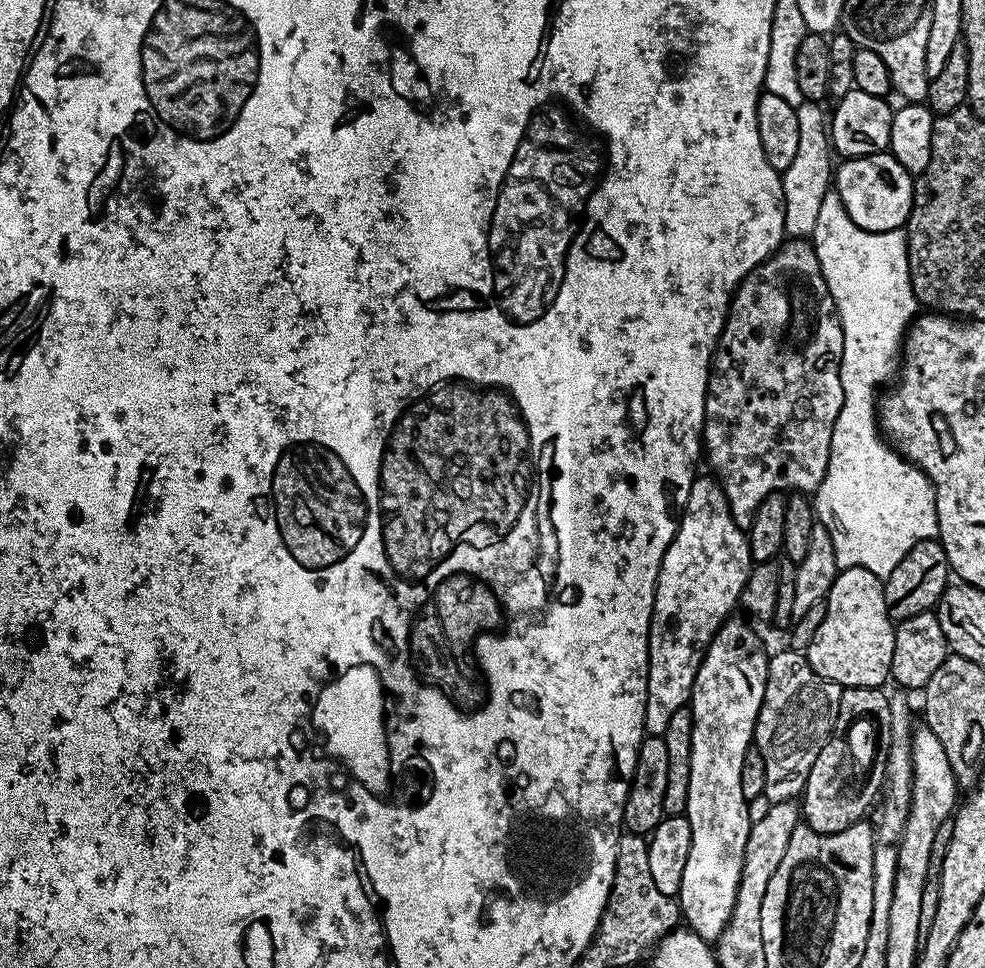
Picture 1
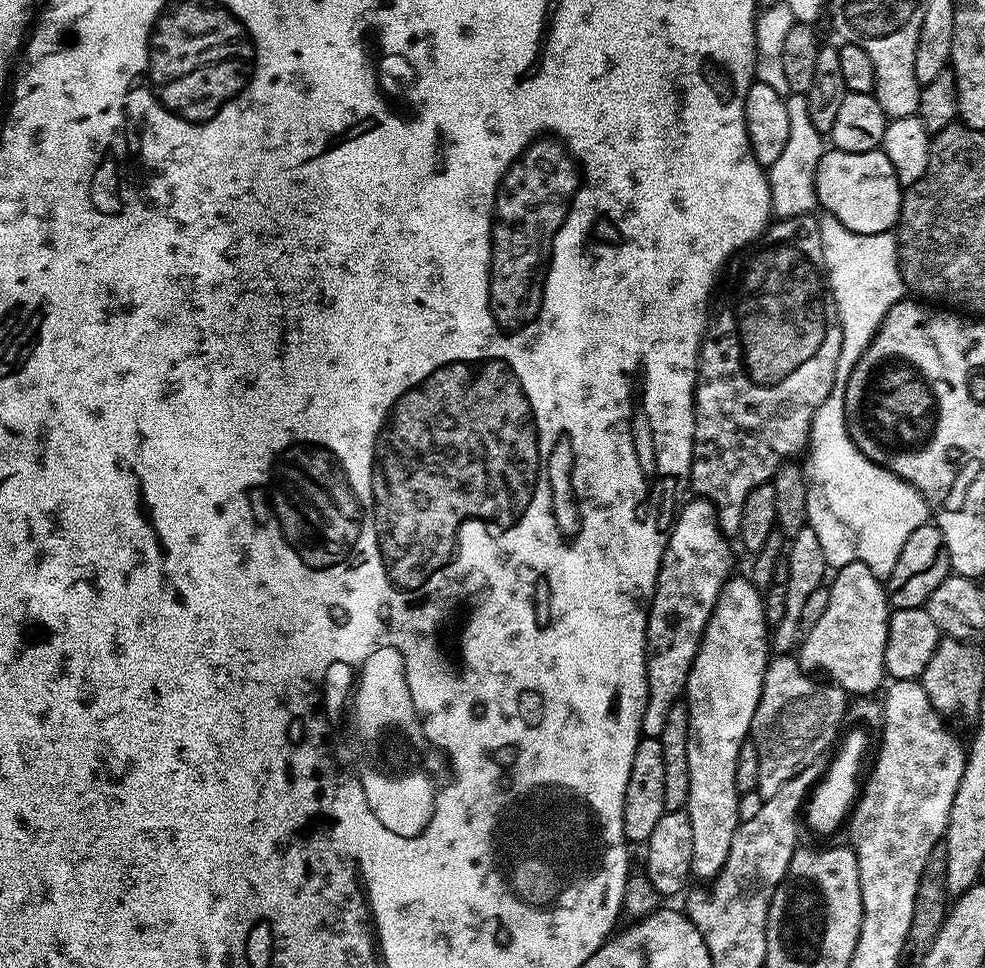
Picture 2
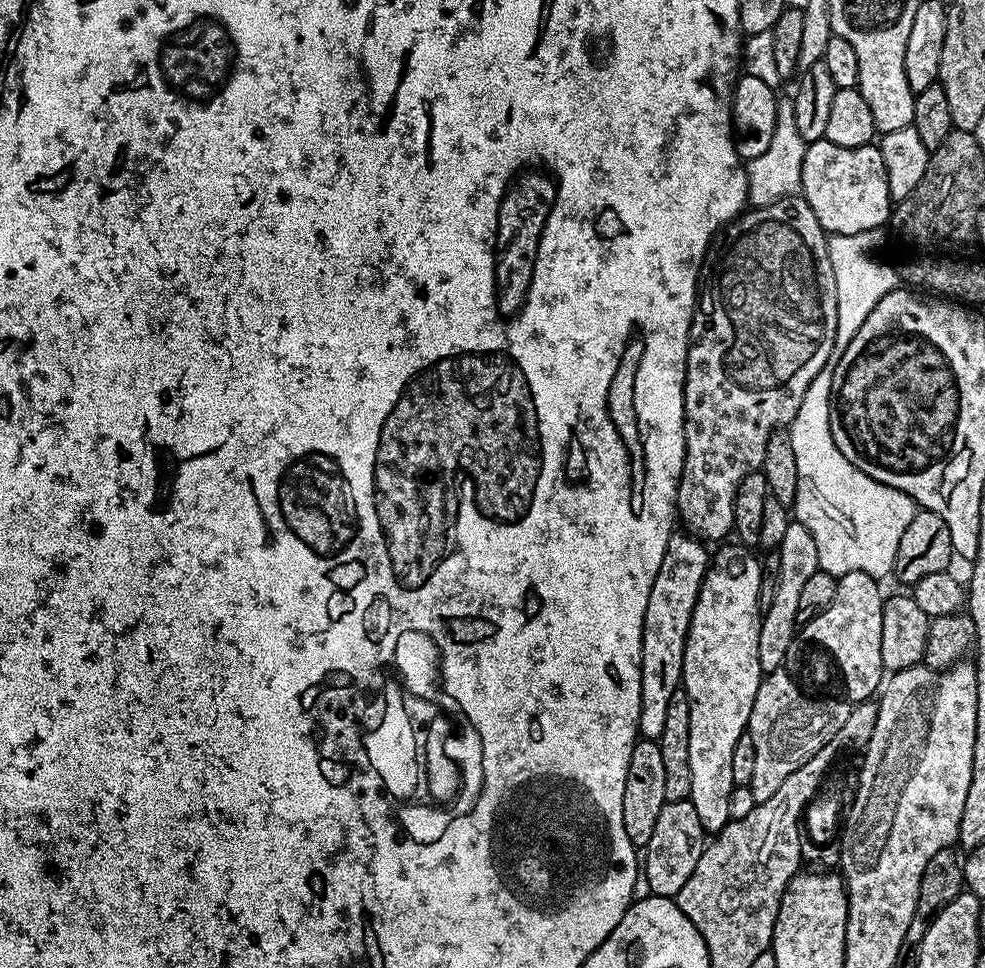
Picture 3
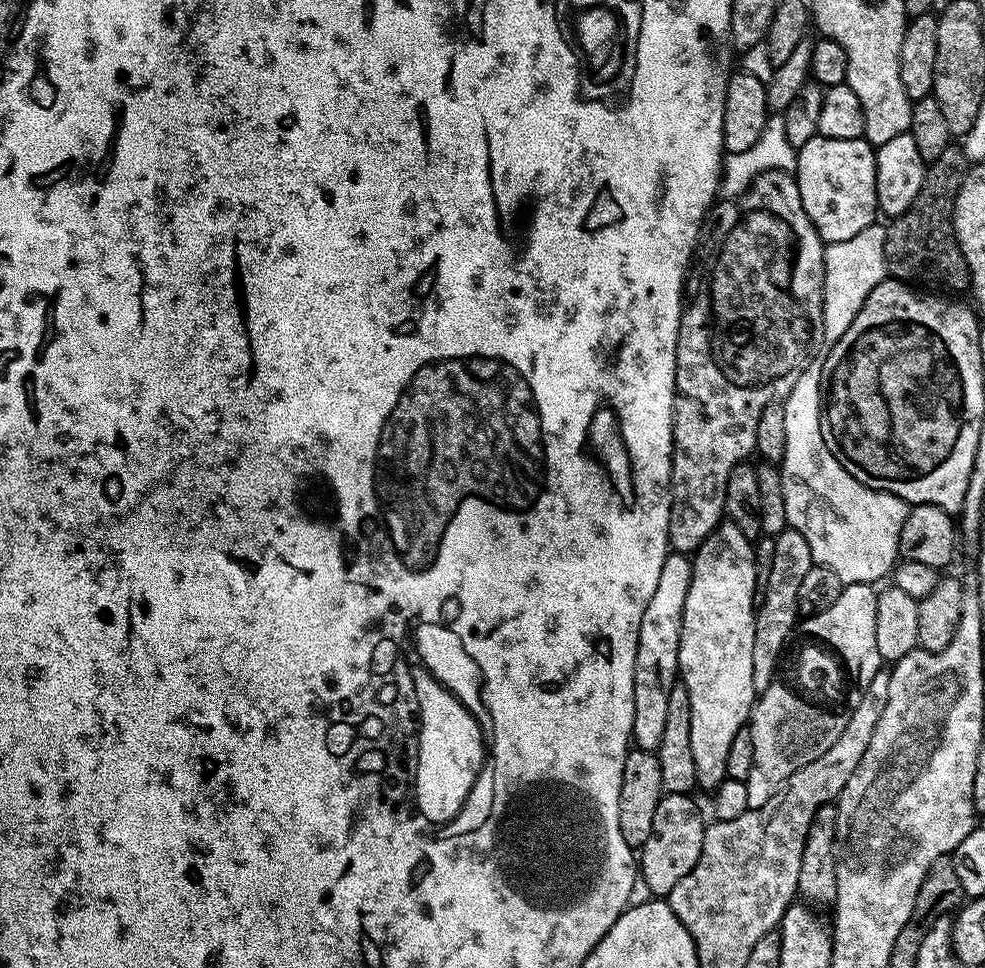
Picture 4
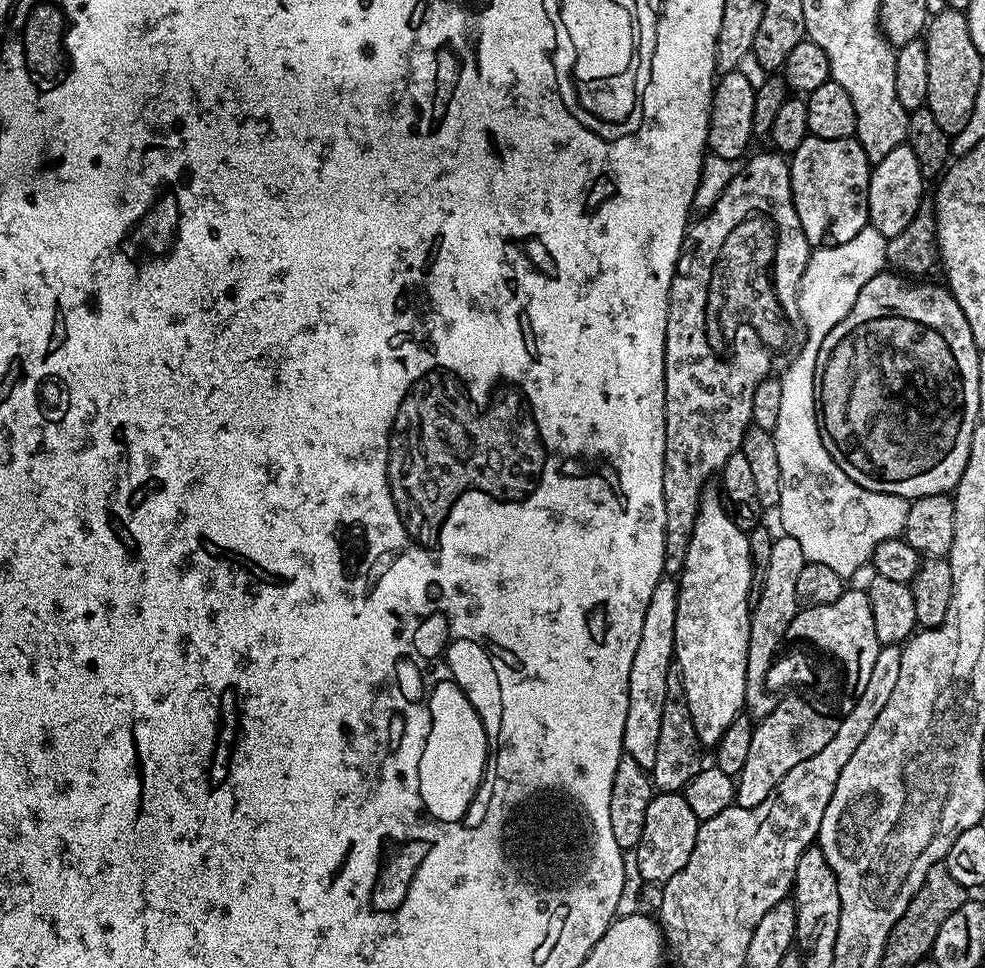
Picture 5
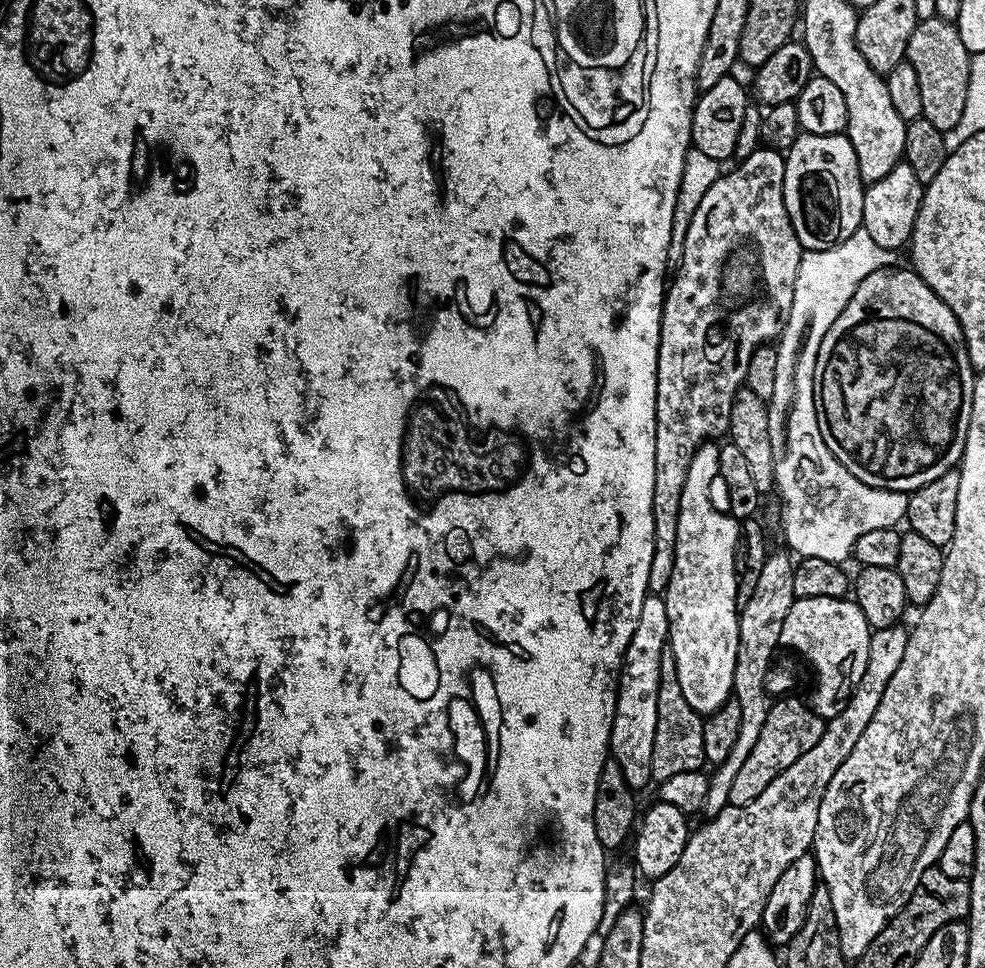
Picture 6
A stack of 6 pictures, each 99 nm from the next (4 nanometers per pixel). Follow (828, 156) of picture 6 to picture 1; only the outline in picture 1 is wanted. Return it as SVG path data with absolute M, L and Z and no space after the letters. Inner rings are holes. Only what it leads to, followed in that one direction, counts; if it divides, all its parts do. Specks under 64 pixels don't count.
M887 150L869 156L850 156L841 159L834 168L834 190L838 198L842 198L846 214L850 214L852 221L862 230L871 232L895 232L907 225L908 216L912 212L913 183L913 173L908 172L906 166L902 166L902 162L898 162L898 158L894 158Z

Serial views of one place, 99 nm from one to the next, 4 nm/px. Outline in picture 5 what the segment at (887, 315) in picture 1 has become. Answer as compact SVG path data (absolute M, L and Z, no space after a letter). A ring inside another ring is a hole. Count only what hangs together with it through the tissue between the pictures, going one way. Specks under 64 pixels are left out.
M871 225L864 226L862 231L854 236L849 242L836 244L834 247L815 249L808 259L803 278L800 279L798 306L801 323L804 327L804 339L798 355L791 359L796 368L790 364L792 372L787 368L783 373L788 375L788 380L779 377L782 386L782 402L779 403L778 422L775 429L771 431L776 449L778 450L778 470L782 470L782 490L780 491L780 524L783 535L795 538L798 546L802 546L802 554L805 561L810 564L821 564L830 566L834 574L851 578L863 564L871 561L874 550L882 542L895 540L903 533L906 526L906 514L904 505L898 500L892 500L894 494L866 490L854 482L830 458L826 446L820 437L819 411L816 402L816 368L817 354L821 344L830 332L850 312L861 293L862 286L880 271L887 267L888 238L874 230Z

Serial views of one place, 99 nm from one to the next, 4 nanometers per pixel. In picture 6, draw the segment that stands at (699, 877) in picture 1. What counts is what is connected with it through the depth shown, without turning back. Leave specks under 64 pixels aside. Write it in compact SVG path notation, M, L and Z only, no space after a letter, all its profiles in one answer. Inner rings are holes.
M705 442L690 460L690 470L686 470L686 486L682 486L682 502L678 506L678 542L674 546L674 574L670 574L668 589L664 591L663 598L666 602L666 618L668 619L668 647L674 650L674 666L678 670L678 682L682 686L682 694L686 702L694 706L694 710L701 716L707 717L711 712L716 712L732 696L732 683L734 682L734 666L738 662L738 626L740 625L740 612L735 608L735 590L738 577L736 570L736 547L741 547L741 525L735 516L729 514L723 507L716 508L712 501L712 483L717 483L720 471L718 470L718 454L720 444Z

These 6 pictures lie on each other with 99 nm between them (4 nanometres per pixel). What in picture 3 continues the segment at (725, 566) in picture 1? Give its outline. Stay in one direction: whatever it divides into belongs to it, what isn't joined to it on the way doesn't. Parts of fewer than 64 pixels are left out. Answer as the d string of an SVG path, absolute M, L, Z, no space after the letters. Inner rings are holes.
M674 534L669 538L658 578L654 578L654 586L650 590L650 602L646 606L640 655L642 698L638 725L639 735L646 740L659 741L662 730L666 730L666 710L670 706L670 698L674 698L682 684L682 662L690 618L710 563L710 552L704 549L707 547L697 537L683 535Z

